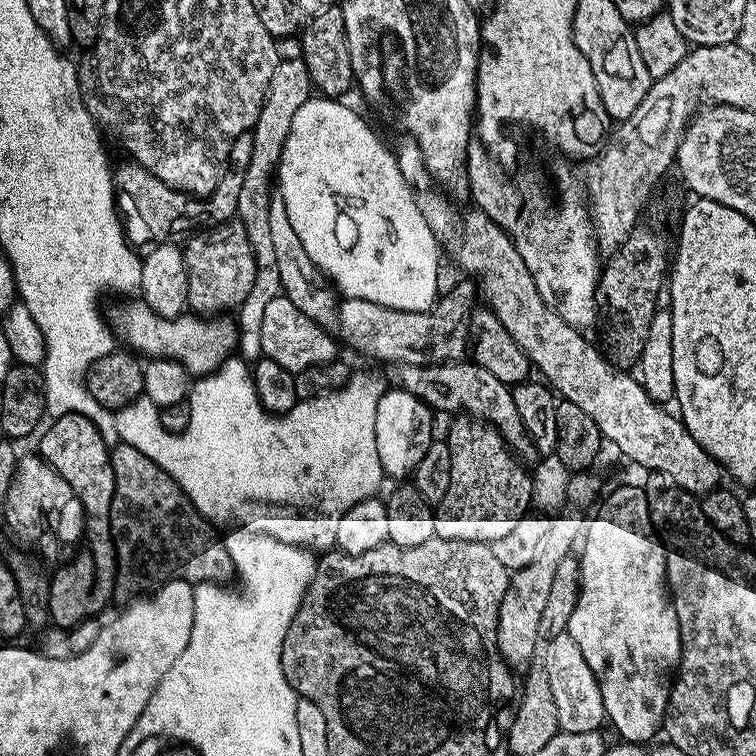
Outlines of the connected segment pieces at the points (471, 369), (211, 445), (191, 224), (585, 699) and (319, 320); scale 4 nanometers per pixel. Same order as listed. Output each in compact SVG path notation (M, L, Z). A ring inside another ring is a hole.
M445 362L423 366L400 364L397 369L399 387L414 394L437 413L464 413L474 417L475 420L483 420L499 432L509 449L517 453L533 451L532 440L525 432L522 418L519 417L518 409L514 404L512 388L503 384L498 378L494 378L494 374L490 374L490 370L486 370L482 365L475 362Z
M233 354L208 376L201 376L191 385L190 403L192 406L192 424L186 426L184 432L162 435L160 426L160 409L150 398L141 394L136 400L132 400L125 408L119 409L114 416L114 433L116 440L121 444L138 450L146 458L150 458L152 464L157 464L167 476L179 486L188 496L189 502L200 512L205 520L213 525L228 524L227 526L243 526L252 532L261 532L270 538L278 538L286 544L293 544L299 548L307 548L316 554L323 554L335 545L335 527L338 520L356 503L370 499L377 495L376 480L385 479L382 466L378 462L378 446L374 442L374 414L378 410L378 398L386 391L386 384L383 384L376 376L349 375L348 381L342 388L333 392L323 392L321 396L315 396L309 400L302 400L295 404L289 412L273 414L267 412L256 399L256 387L252 381L249 369L245 361L239 355Z
M244 132L232 147L230 170L220 177L218 186L207 198L189 196L176 188L166 186L150 170L135 162L127 162L114 172L114 187L116 189L116 207L131 243L136 246L158 244L180 244L188 237L211 230L218 224L233 219L236 206L236 192L242 186L242 178L246 166L250 162L250 154L254 154L254 142L251 132ZM147 240L149 240L147 242Z
M567 632L558 634L558 638L543 645L542 663L550 678L550 694L554 694L554 706L558 709L559 731L574 734L597 731L601 727L599 724L603 725L606 720L602 692L590 666L586 666L586 658L582 658L582 650L578 650L578 642L574 642L574 638L570 638Z
M278 194L273 195L270 202L270 235L282 295L290 298L290 302L294 302L294 306L298 306L298 310L302 310L302 314L306 314L306 318L313 320L318 327L325 330L335 329L340 319L338 293L331 283L325 282L324 273L317 268L310 254L306 254L306 246L302 246L298 234L294 234L294 226L290 226L286 206Z

